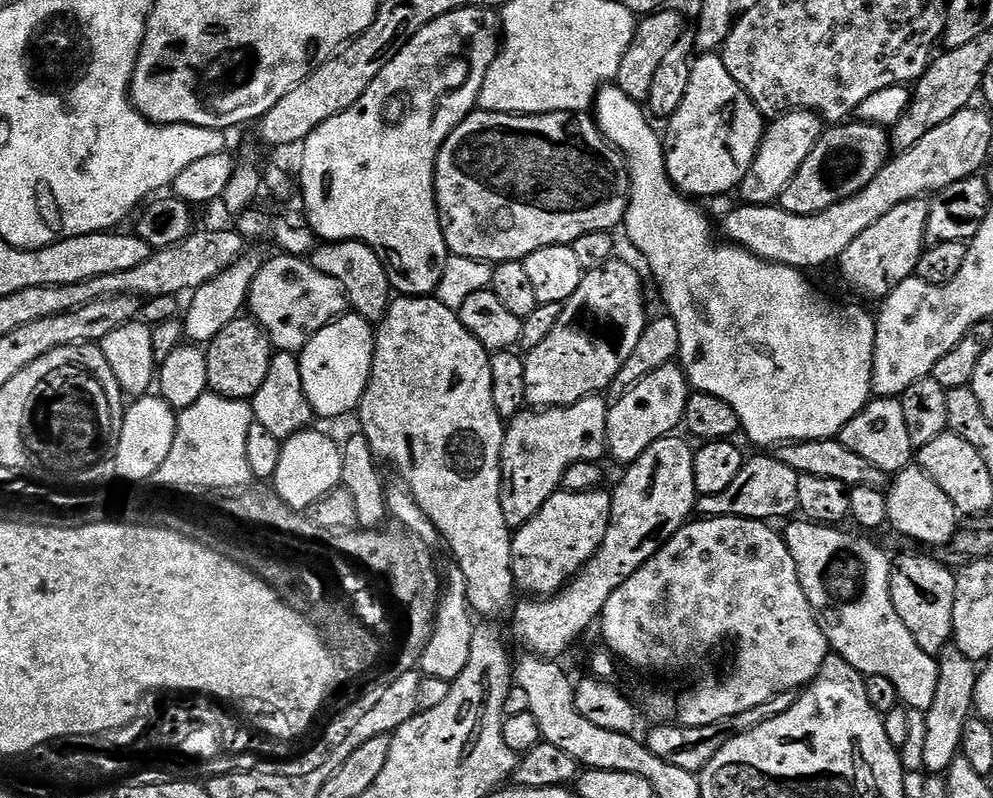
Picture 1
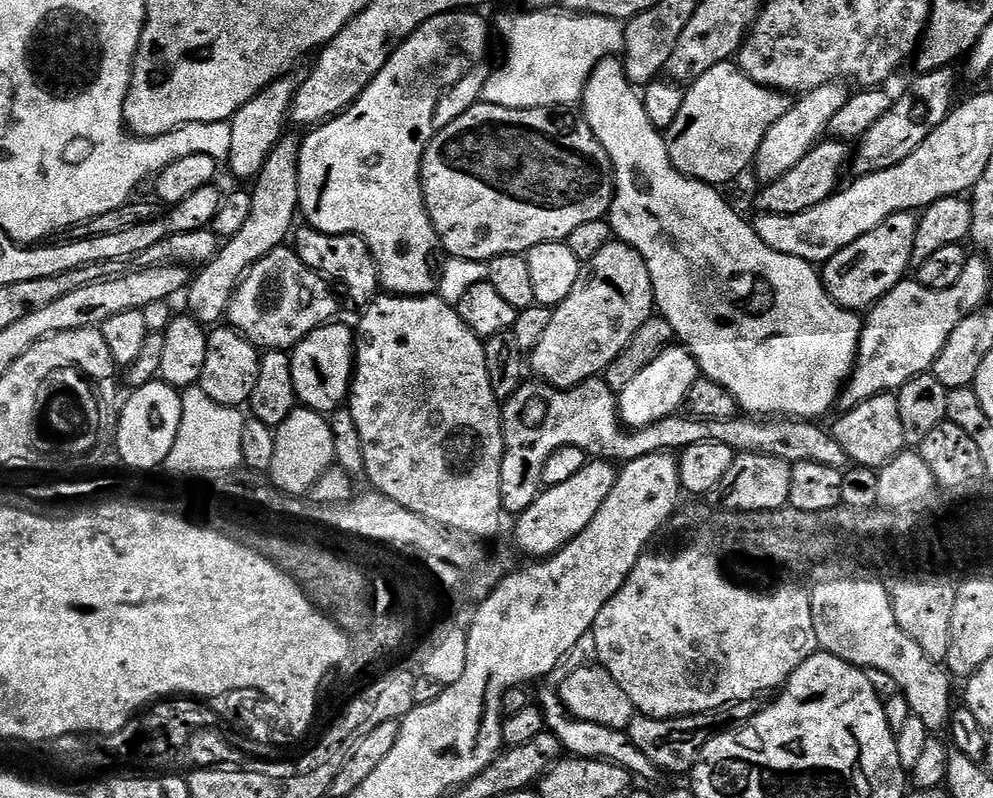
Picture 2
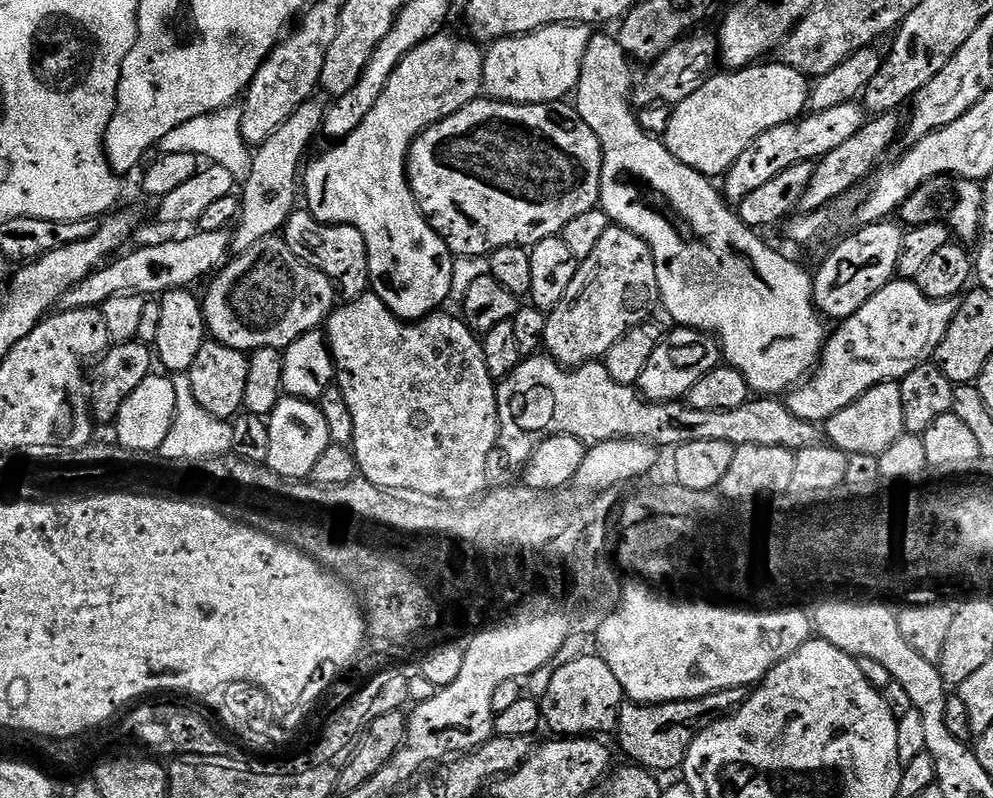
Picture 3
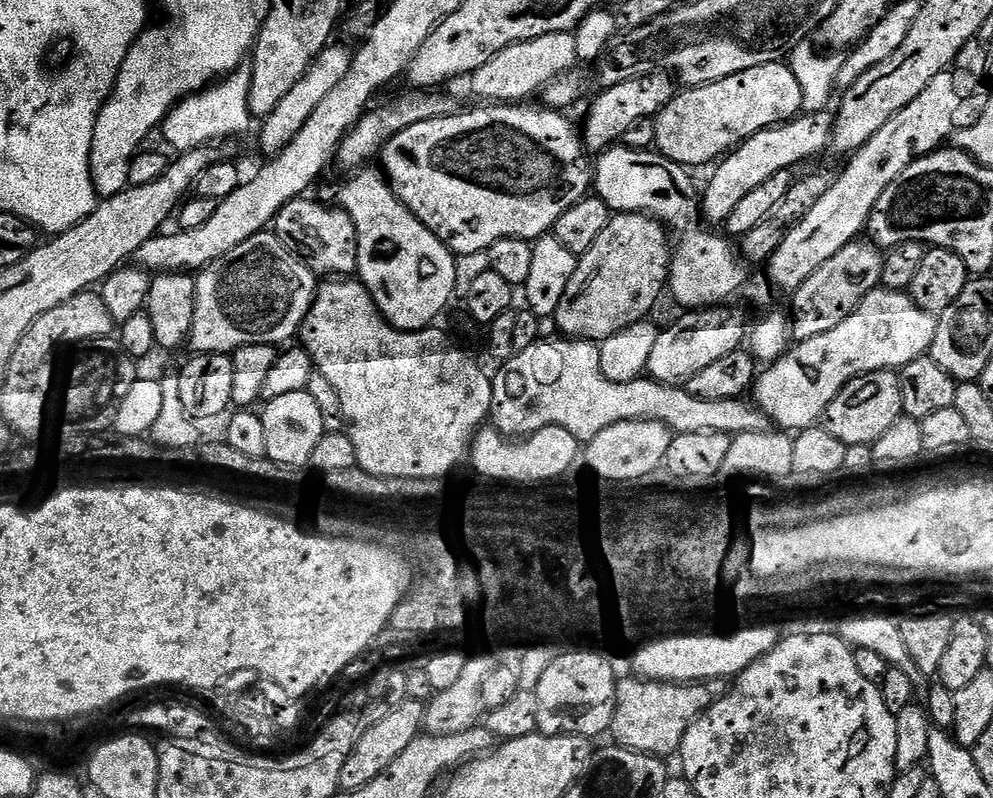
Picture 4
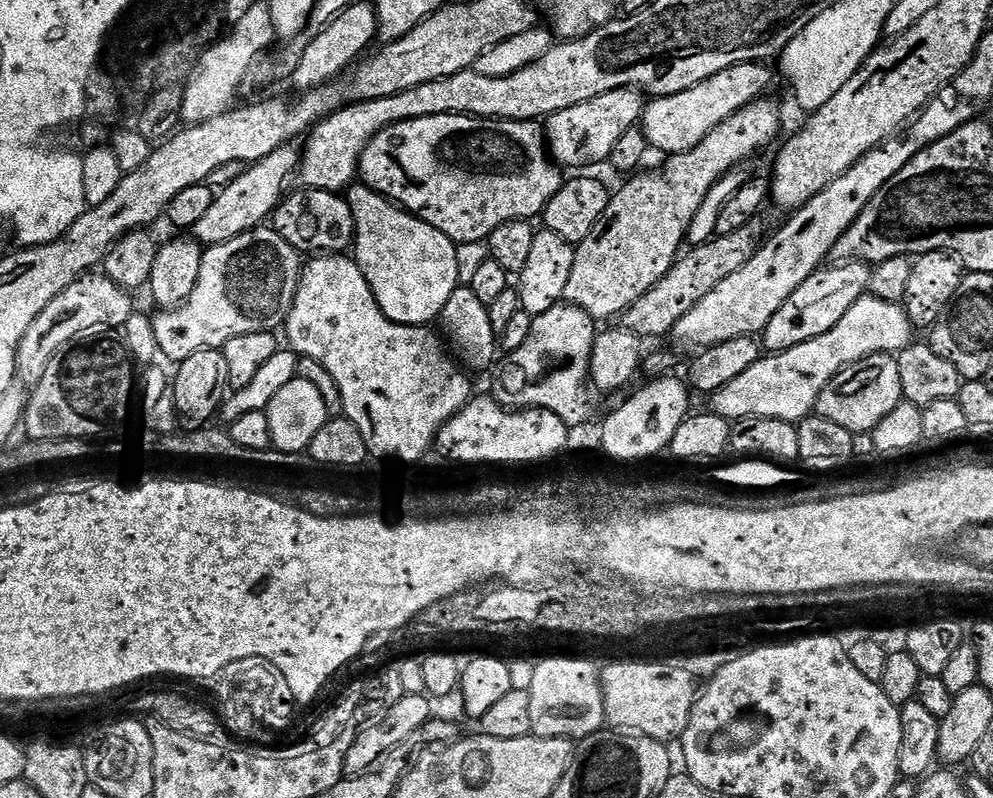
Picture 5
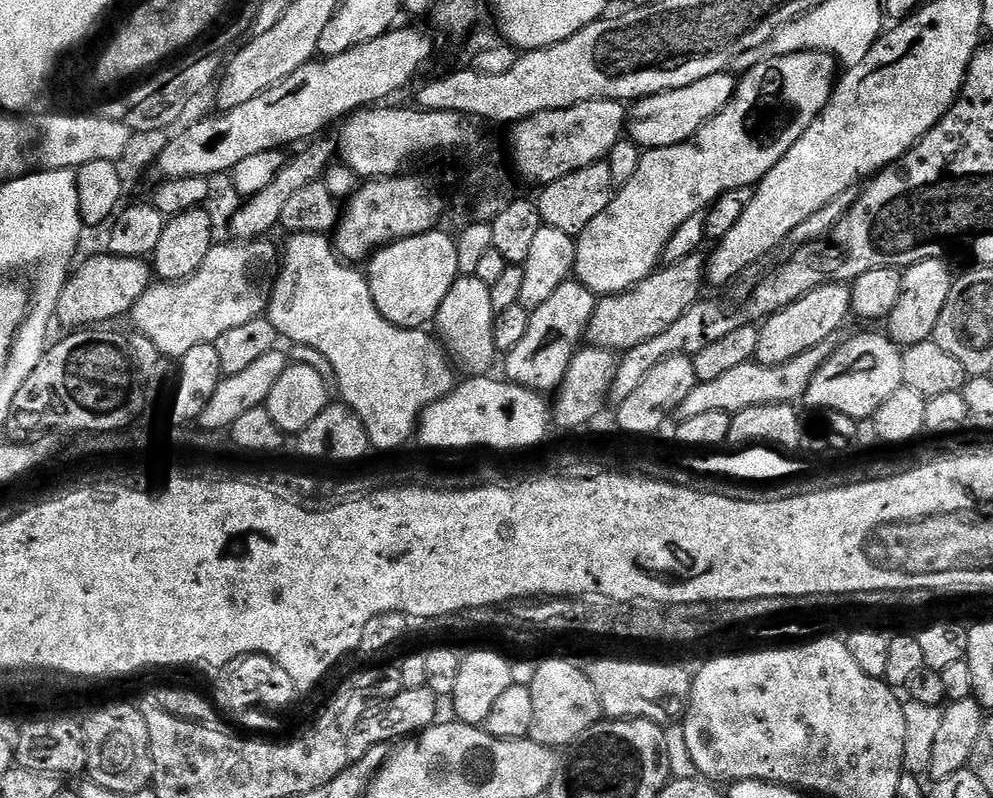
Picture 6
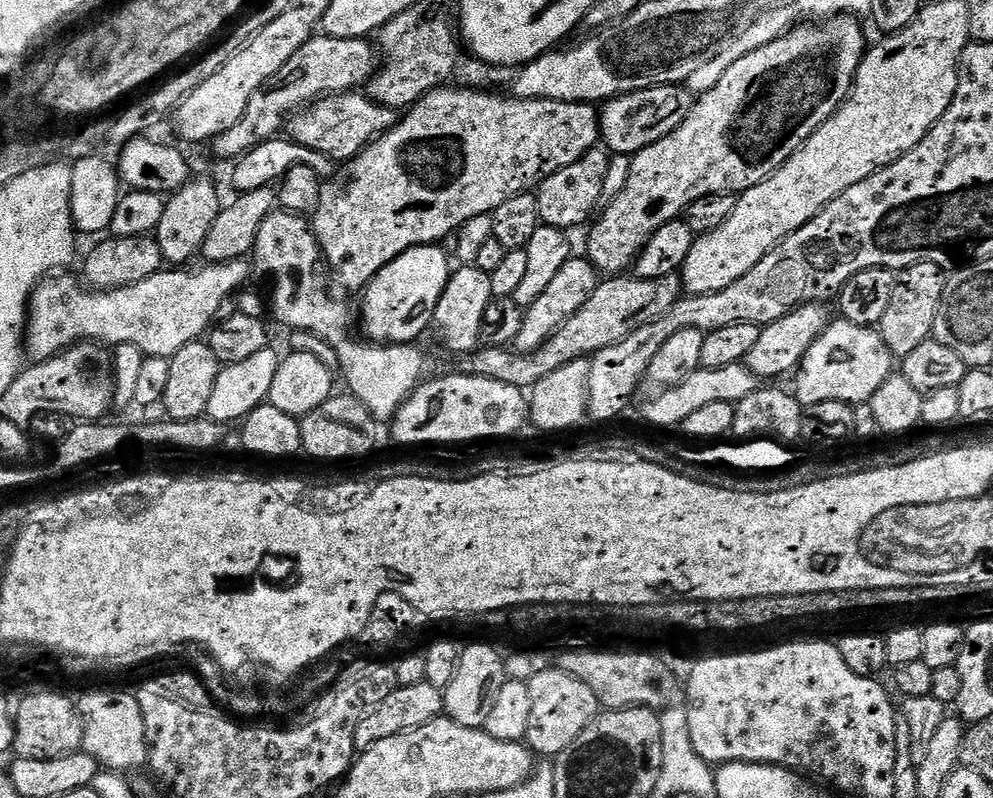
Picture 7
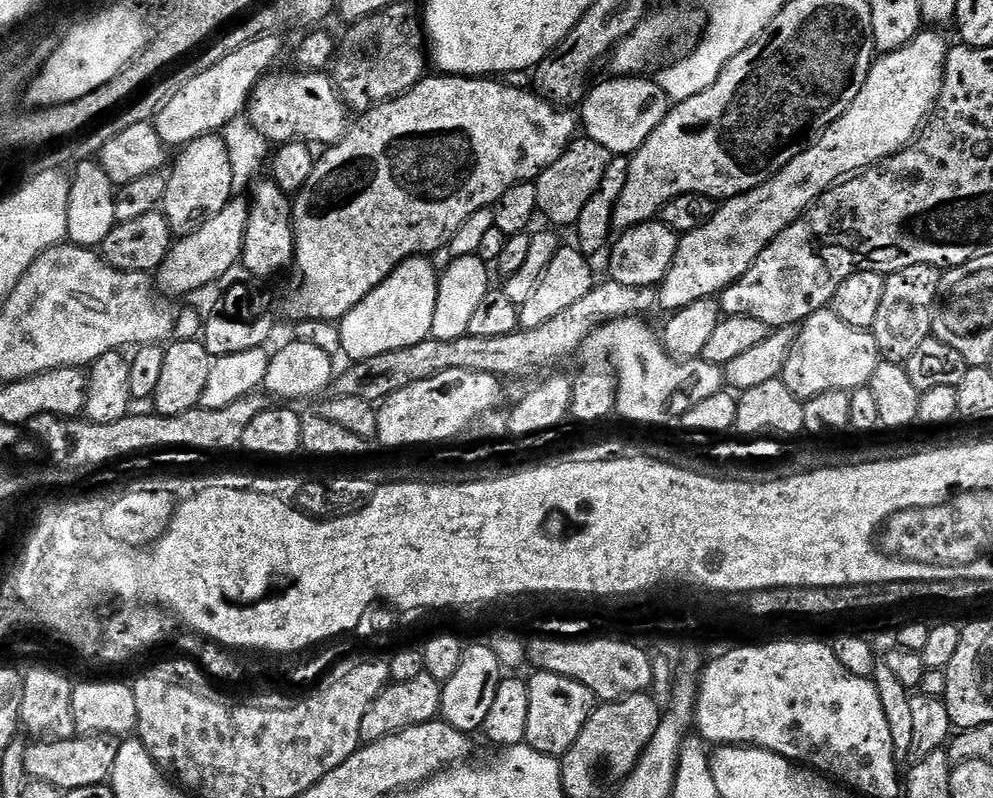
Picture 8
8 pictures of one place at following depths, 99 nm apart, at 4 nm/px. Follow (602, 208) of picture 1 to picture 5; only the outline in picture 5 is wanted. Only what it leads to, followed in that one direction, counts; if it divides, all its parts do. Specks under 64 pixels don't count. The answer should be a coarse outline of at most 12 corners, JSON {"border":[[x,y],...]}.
{"border":[[543,123],[391,124],[367,188],[457,246],[539,217],[566,179]]}

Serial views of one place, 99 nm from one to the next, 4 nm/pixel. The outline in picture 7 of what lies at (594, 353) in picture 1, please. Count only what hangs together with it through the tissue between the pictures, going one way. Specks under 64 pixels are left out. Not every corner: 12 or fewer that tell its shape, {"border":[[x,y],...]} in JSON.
{"border":[[851,14],[738,58],[632,157],[588,236],[627,273],[658,226],[782,167],[843,106]]}

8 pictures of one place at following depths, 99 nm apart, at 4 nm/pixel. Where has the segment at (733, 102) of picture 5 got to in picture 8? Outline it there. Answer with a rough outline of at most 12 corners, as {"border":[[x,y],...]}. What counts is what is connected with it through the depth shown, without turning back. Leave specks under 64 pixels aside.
{"border":[[618,75],[589,87],[587,139],[631,157],[670,101],[655,79]]}

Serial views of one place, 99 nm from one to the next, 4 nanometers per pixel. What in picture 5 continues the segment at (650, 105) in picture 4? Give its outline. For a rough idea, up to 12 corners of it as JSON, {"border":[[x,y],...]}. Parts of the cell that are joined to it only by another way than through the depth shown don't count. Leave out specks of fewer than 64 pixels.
{"border":[[619,88],[546,120],[564,170],[611,161],[641,123],[645,97]]}

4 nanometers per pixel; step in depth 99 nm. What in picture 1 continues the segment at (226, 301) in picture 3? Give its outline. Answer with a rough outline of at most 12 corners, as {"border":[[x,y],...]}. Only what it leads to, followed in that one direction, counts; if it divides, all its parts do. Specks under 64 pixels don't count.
{"border":[[307,259],[261,263],[246,308],[273,349],[298,354],[345,315]]}

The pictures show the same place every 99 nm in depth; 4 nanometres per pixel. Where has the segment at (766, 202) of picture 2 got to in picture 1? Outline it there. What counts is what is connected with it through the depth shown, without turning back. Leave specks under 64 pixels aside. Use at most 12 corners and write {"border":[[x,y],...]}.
{"border":[[878,124],[820,135],[779,207],[813,216],[866,190],[890,159]]}

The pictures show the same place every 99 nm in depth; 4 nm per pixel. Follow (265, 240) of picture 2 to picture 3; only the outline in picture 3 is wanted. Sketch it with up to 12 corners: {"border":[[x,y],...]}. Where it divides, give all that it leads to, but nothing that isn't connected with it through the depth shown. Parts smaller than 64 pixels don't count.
{"border":[[313,98],[255,149],[233,253],[277,235],[326,108]]}

